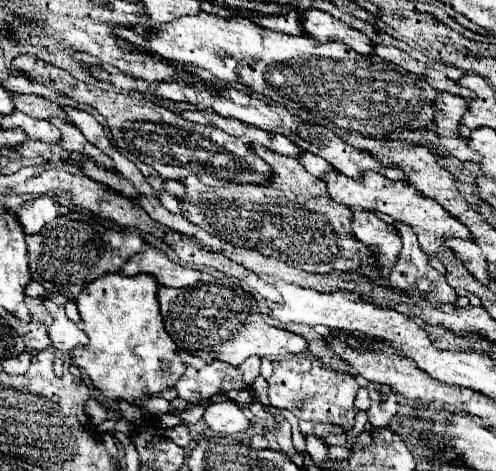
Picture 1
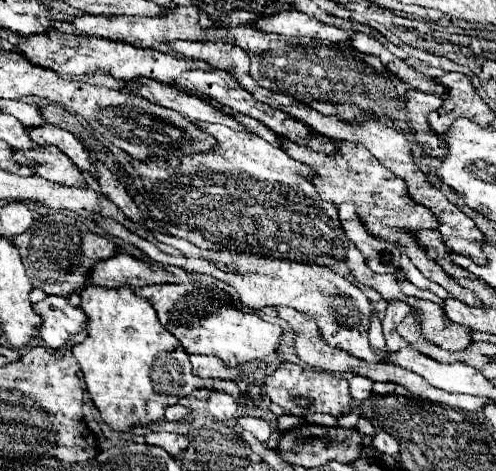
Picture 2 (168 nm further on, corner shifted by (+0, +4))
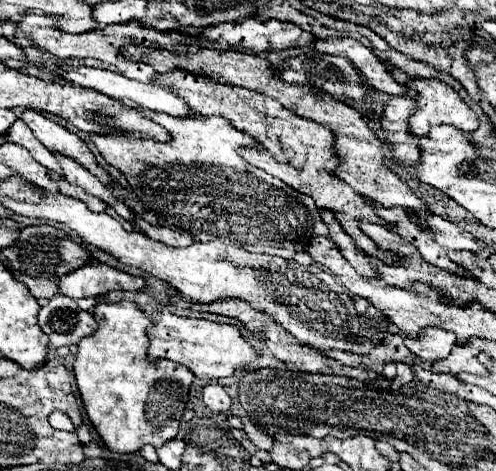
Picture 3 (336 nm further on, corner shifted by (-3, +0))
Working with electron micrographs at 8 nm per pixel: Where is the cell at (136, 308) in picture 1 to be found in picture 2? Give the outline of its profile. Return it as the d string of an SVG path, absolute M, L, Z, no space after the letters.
M90 285L80 295L82 311L88 315L88 337L72 351L84 373L86 391L100 411L102 421L118 433L132 431L134 427L148 429L164 425L164 411L206 383L192 375L188 353L160 325L152 305L134 295L132 289Z

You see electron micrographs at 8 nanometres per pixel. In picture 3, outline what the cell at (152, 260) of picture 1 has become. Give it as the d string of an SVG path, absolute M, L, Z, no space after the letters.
M89 263L65 275L59 281L61 295L71 299L109 295L111 291L139 291L145 287L143 277L133 277L125 271L117 271L105 263Z

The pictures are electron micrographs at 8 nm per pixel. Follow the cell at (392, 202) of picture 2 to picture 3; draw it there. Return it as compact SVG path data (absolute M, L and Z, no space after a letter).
M167 71L163 75L157 77L157 81L161 85L169 85L173 87L173 91L177 95L181 95L191 109L199 111L201 115L219 115L223 119L231 119L231 123L235 123L235 127L239 127L243 133L249 133L251 137L259 139L265 147L265 151L257 151L257 149L243 149L243 157L253 165L259 167L267 173L271 173L273 177L279 177L281 181L285 181L287 185L291 185L297 191L303 191L305 195L311 195L315 205L319 209L331 209L335 213L335 217L339 219L339 223L343 225L343 229L355 239L355 243L371 257L387 263L387 265L401 265L403 261L387 249L377 247L369 235L363 235L361 227L359 227L359 219L367 219L371 223L377 225L385 225L389 227L391 223L379 219L375 207L363 199L363 195L359 195L353 187L349 187L343 179L339 179L335 175L339 161L339 155L335 153L335 133L325 129L323 125L303 119L299 115L295 115L293 111L287 111L281 103L277 103L275 99L257 93L257 91L249 91L243 87L233 87L233 85L223 85L215 79L209 77L201 77L201 75L191 75L187 71Z

